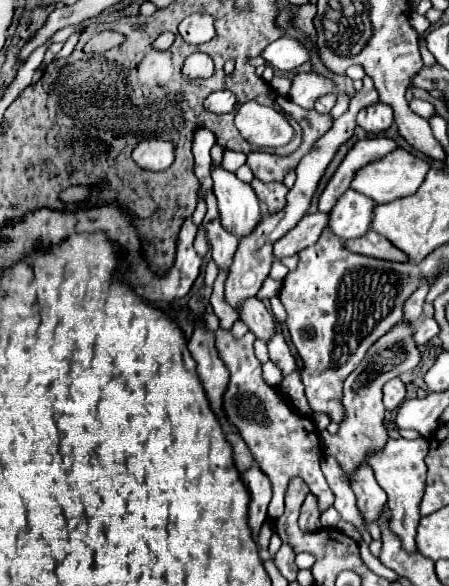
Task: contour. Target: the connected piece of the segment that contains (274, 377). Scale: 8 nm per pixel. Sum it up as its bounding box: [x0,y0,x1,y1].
[264,360,282,386]

